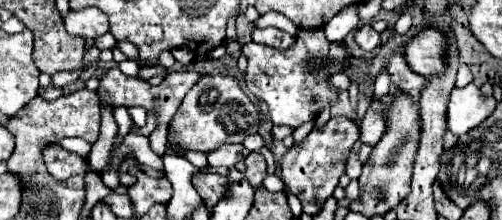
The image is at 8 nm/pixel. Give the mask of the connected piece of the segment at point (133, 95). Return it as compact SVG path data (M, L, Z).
M113 68L113 70L105 72L105 76L101 80L101 86L97 88L97 94L99 94L101 104L113 104L115 108L117 106L127 106L127 108L129 106L143 106L147 112L151 112L151 110L157 112L157 128L151 134L149 142L151 142L153 152L163 156L167 152L167 128L169 128L169 122L171 122L175 110L179 108L179 102L193 88L193 84L197 80L199 80L199 72L195 72L195 70L181 70L181 72L169 72L167 78L159 86L151 86L149 82L143 82L139 78L129 78L119 68Z

